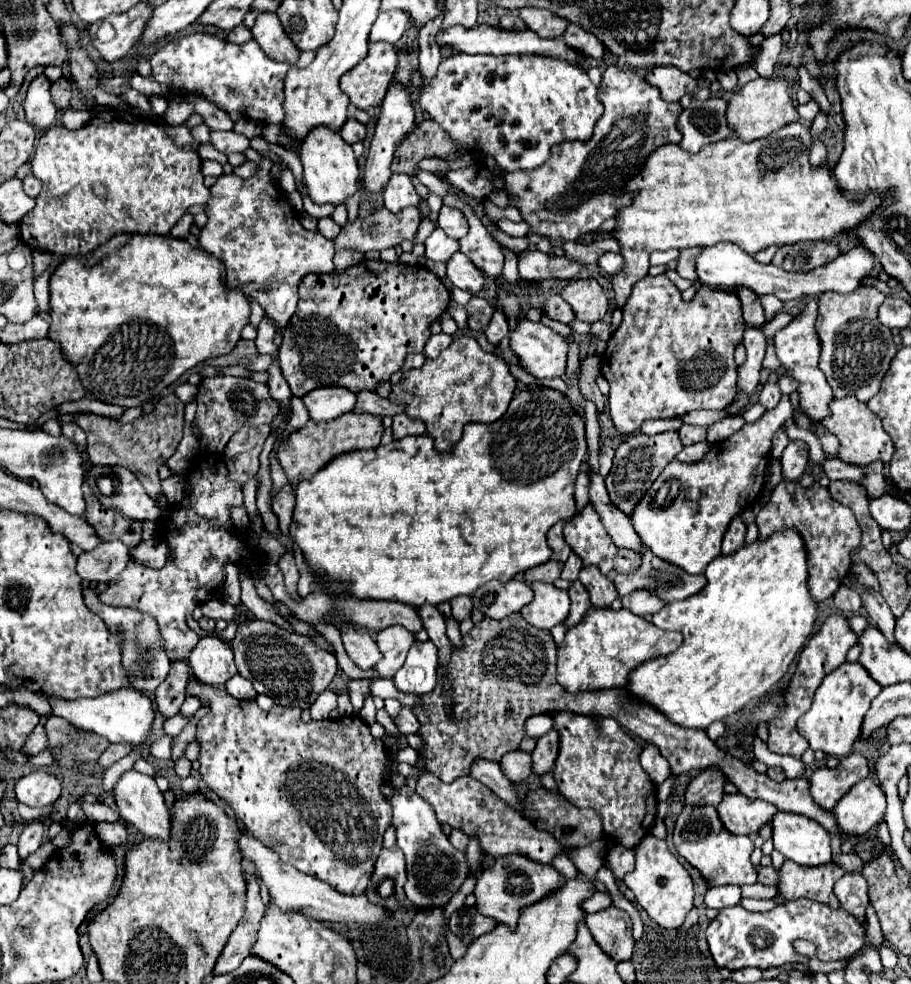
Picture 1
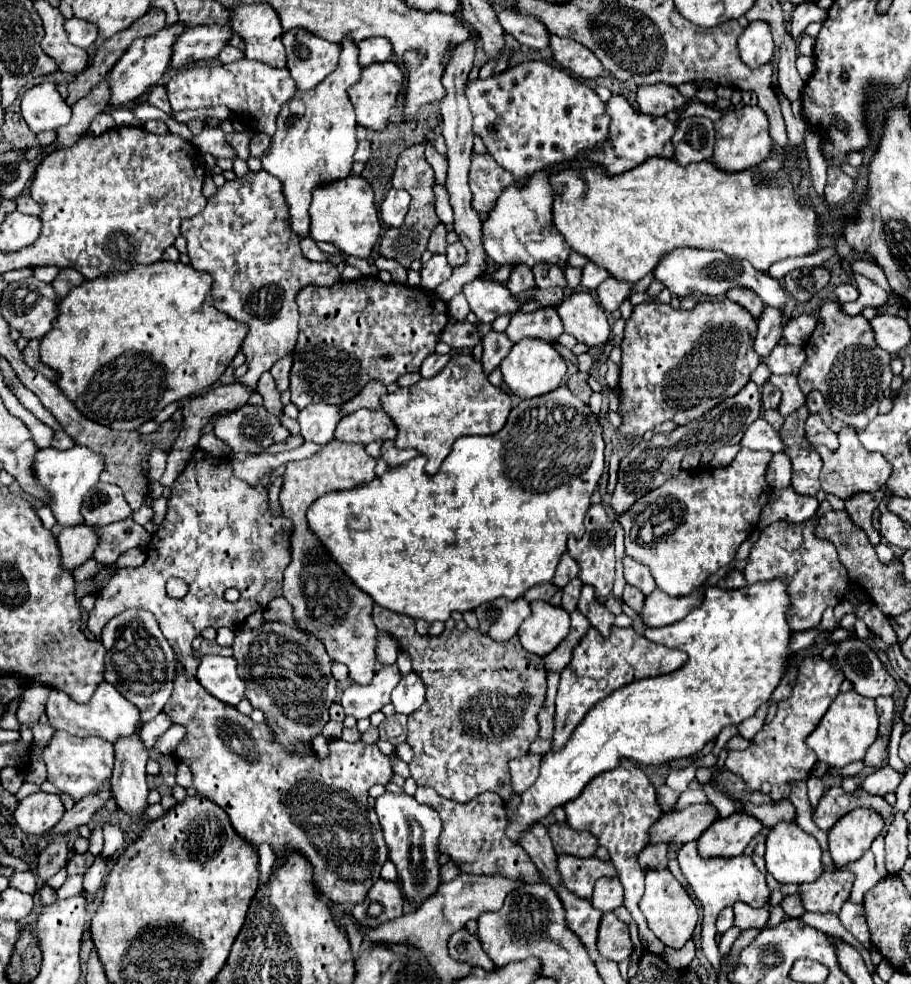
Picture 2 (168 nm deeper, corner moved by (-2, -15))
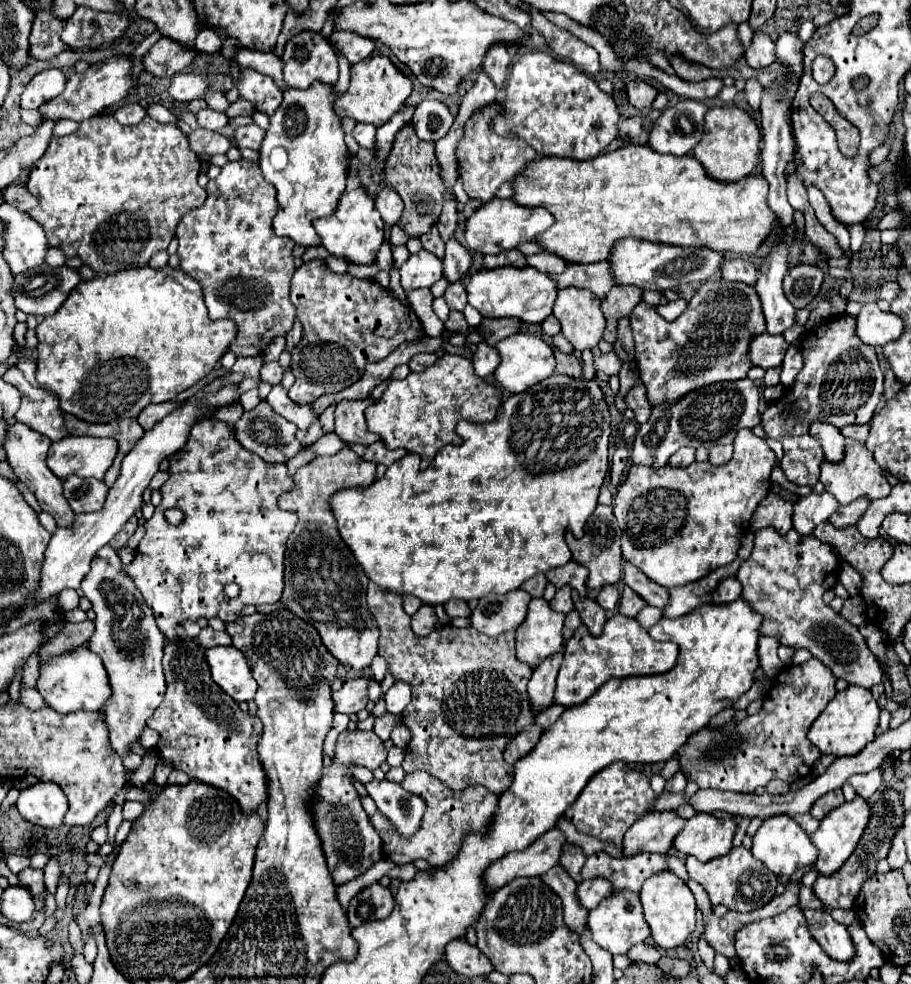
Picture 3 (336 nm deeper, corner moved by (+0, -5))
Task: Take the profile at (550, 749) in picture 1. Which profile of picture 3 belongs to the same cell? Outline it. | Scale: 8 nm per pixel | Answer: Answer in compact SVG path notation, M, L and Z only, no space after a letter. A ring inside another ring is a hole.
M615 613L607 619L605 629L599 637L593 637L589 629L581 625L565 645L565 657L557 675L553 703L569 709L589 699L605 681L613 677L665 673L675 667L677 655L679 655L677 643L651 639L647 629L643 629L633 617L625 617L621 613Z

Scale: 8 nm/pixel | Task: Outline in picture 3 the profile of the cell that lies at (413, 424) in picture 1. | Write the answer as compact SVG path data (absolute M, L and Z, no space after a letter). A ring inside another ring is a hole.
M375 441L373 445L367 447L363 459L365 459L365 461L373 461L373 463L383 463L383 465L389 467L391 463L399 461L399 459L405 457L405 455L407 455L405 449L395 449L395 451L393 451L393 449L387 449L383 441Z

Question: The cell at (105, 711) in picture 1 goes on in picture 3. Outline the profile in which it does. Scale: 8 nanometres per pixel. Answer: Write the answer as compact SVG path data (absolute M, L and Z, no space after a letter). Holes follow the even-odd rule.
M77 647L45 665L41 665L41 675L37 681L37 691L43 695L45 703L57 713L73 711L101 711L111 697L111 685L101 659L87 647Z

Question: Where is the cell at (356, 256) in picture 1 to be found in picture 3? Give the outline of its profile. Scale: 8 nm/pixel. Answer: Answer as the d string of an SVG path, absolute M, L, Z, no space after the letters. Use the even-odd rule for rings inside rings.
M398 225L392 226L390 232L388 242L391 248L406 244L410 238L409 235L407 235L407 233L405 233L405 231L403 231Z

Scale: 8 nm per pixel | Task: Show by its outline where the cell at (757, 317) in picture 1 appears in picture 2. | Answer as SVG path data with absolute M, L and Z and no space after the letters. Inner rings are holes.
M733 287L727 291L727 297L739 305L743 305L755 319L759 319L759 315L763 313L763 301L759 299L759 295L755 295L755 291L747 289L747 287Z

